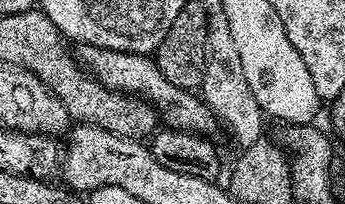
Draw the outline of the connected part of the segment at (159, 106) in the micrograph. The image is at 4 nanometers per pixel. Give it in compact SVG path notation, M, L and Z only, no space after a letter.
M82 43L78 48L81 49L76 49L76 59L81 61L103 87L111 89L112 92L123 92L126 96L136 96L139 100L147 101L157 109L168 127L178 128L180 132L213 134L217 124L219 125L218 117L213 115L212 109L196 91L180 88L167 82L167 78L163 78L157 61L152 55L120 52L101 48L98 44Z

